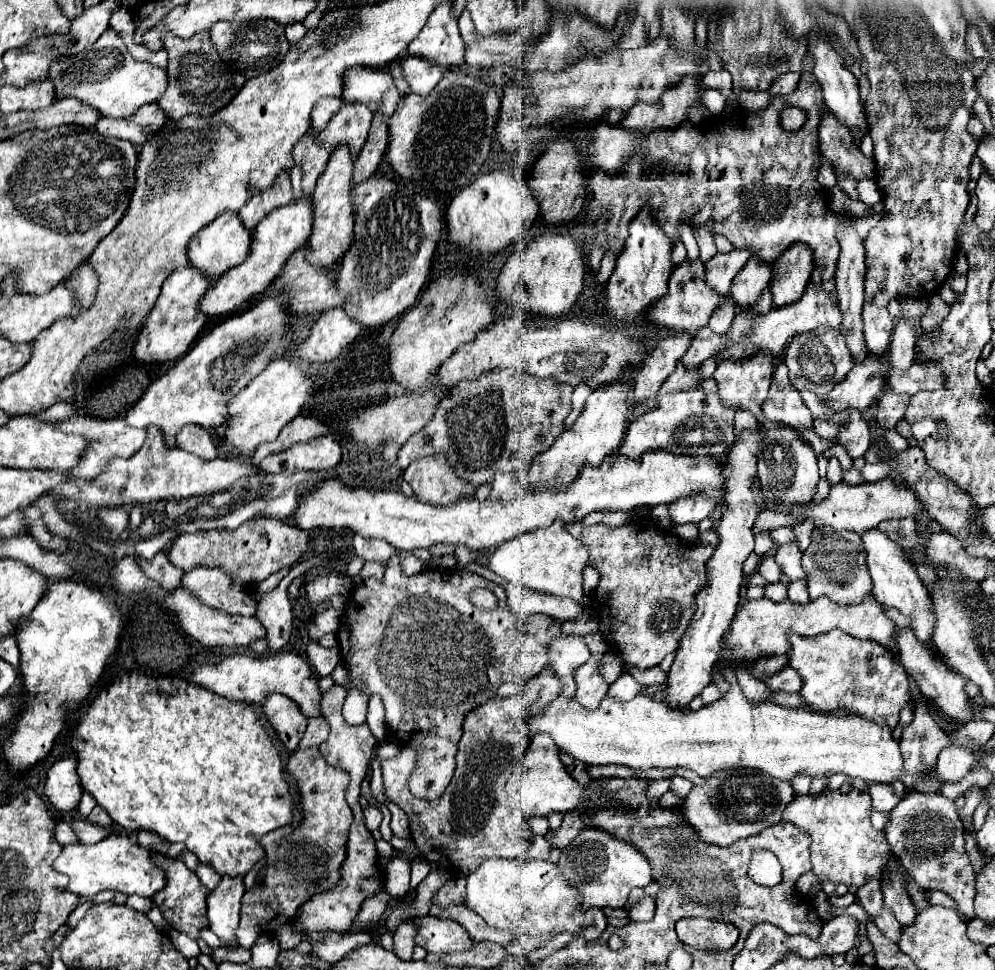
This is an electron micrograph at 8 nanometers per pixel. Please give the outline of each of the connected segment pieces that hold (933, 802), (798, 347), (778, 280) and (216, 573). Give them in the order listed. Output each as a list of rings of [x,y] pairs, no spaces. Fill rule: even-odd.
[[[908,792],[898,806],[890,812],[890,822],[884,828],[888,844],[894,852],[894,856],[900,860],[900,864],[906,868],[906,874],[924,890],[942,890],[948,896],[952,896],[968,918],[974,918],[974,896],[976,896],[976,874],[972,870],[970,858],[964,848],[964,824],[956,812],[956,806],[952,800],[944,798],[938,792]]]
[[[816,328],[814,332],[794,336],[794,340],[786,348],[784,364],[790,370],[790,382],[794,384],[794,388],[810,390],[814,394],[830,392],[830,388],[846,380],[846,374],[854,368],[854,360],[846,346],[842,330],[830,330],[830,328]]]
[[[794,244],[772,266],[772,302],[774,308],[796,302],[808,288],[810,274],[814,270],[812,252],[802,244]]]
[[[196,568],[184,574],[182,584],[186,584],[186,590],[202,600],[202,604],[208,604],[220,612],[238,616],[256,614],[258,602],[246,596],[246,592],[242,592],[242,588],[234,584],[222,568]]]

